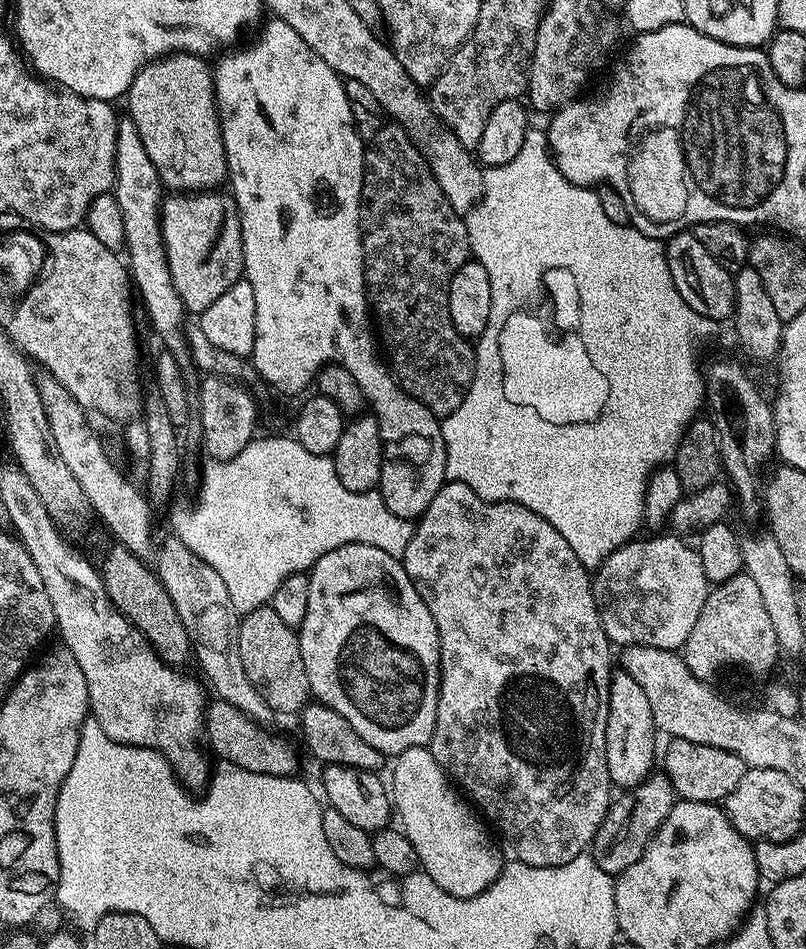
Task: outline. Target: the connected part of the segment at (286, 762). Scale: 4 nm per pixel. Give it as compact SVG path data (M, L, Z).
M215 698L207 701L202 736L207 747L209 749L212 747L220 755L219 759L223 763L233 764L242 770L250 770L254 774L292 776L296 768L295 750L264 732L267 731L261 725L253 722L246 714L242 714L242 710L230 706L230 702L222 702Z

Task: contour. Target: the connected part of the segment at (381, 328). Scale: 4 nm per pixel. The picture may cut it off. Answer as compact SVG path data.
M388 122L385 128L380 128L372 137L367 137L364 150L364 181L360 191L360 241L362 242L362 254L364 255L364 294L368 298L371 319L374 321L375 331L378 333L378 344L382 349L383 359L390 369L392 377L400 384L400 388L406 394L412 396L422 406L426 406L438 418L449 416L462 402L464 393L468 390L468 384L472 381L472 370L474 367L474 352L469 341L457 334L450 322L448 313L448 283L454 278L456 271L462 265L469 263L470 249L468 247L468 231L464 225L465 217L450 206L446 194L438 186L428 164L422 157L416 145L407 132L395 122Z

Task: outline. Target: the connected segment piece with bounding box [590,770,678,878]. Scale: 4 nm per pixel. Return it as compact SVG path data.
M660 770L653 771L652 775L647 776L638 786L621 791L609 803L606 818L592 839L590 854L594 862L598 862L598 866L614 878L634 866L634 862L642 858L646 846L662 826L666 814L670 814L677 799L670 778Z

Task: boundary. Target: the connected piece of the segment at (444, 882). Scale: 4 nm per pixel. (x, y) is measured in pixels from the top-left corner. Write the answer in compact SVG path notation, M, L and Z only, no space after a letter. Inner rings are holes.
M431 747L402 750L394 757L391 764L390 795L392 807L398 820L400 816L399 827L406 834L406 838L410 838L410 842L418 854L419 867L427 876L434 878L434 882L438 886L442 886L442 890L446 894L458 898L474 898L482 895L499 878L502 867L500 852L496 849L497 841L494 839L493 833L486 827L485 821L473 811L467 799L460 800L461 793L454 787L453 781L444 768L438 766Z

